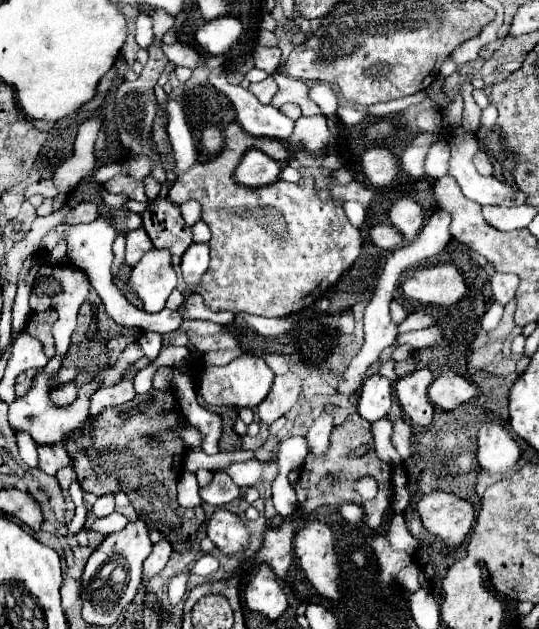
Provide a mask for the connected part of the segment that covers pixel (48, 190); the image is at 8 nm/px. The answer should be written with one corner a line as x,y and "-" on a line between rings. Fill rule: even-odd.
41,179
26,189
25,199
29,199
33,194
41,194
45,198
55,198
58,192
51,179

